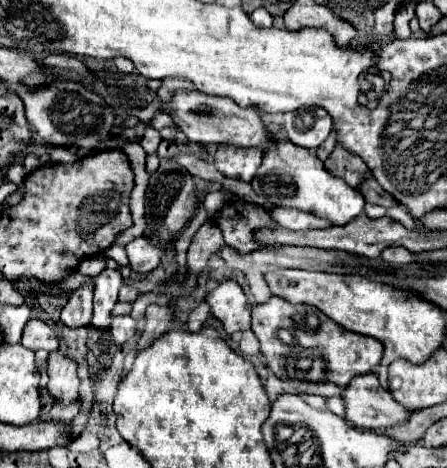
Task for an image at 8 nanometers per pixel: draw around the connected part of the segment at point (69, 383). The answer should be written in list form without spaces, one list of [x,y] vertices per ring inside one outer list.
[[[60,352],[50,354],[48,364],[48,392],[56,404],[74,404],[78,400],[78,376],[76,362]]]

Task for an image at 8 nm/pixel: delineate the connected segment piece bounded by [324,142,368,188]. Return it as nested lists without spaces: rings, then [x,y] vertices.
[[[336,142],[332,154],[328,156],[328,160],[324,162],[324,166],[334,176],[340,176],[342,180],[346,180],[346,184],[352,188],[356,188],[360,184],[360,180],[368,174],[364,160],[360,156],[354,156],[352,152],[346,152],[346,148],[342,148],[338,142]]]

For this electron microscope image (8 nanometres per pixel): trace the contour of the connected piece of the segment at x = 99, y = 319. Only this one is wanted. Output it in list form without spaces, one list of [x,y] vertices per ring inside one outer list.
[[[102,270],[96,278],[96,288],[94,288],[94,316],[92,316],[92,326],[94,328],[110,328],[110,312],[118,300],[118,290],[124,284],[124,278],[118,270]]]

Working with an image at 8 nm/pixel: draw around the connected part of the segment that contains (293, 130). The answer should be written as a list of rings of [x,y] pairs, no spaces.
[[[298,108],[284,114],[284,132],[288,140],[304,148],[320,146],[328,138],[332,126],[332,116],[322,108]]]

